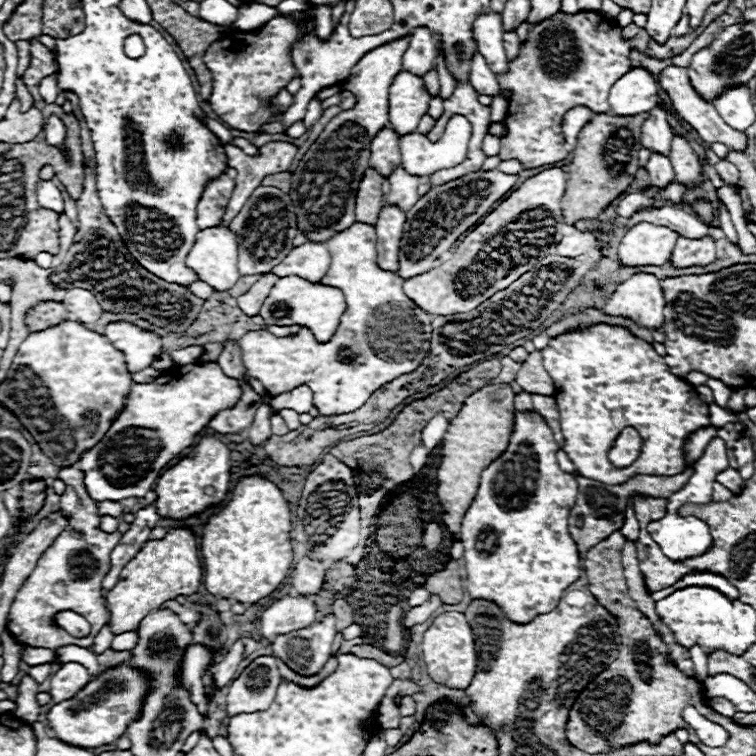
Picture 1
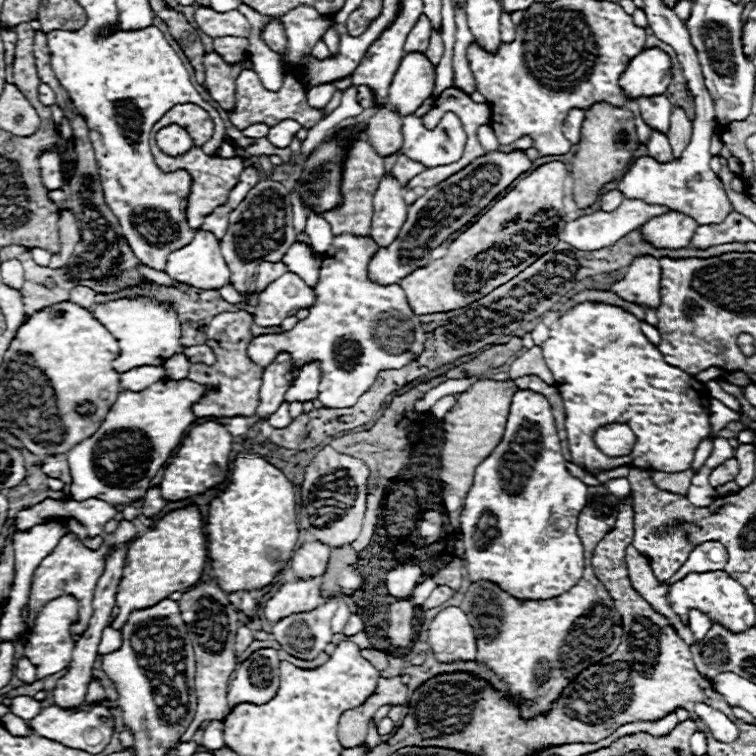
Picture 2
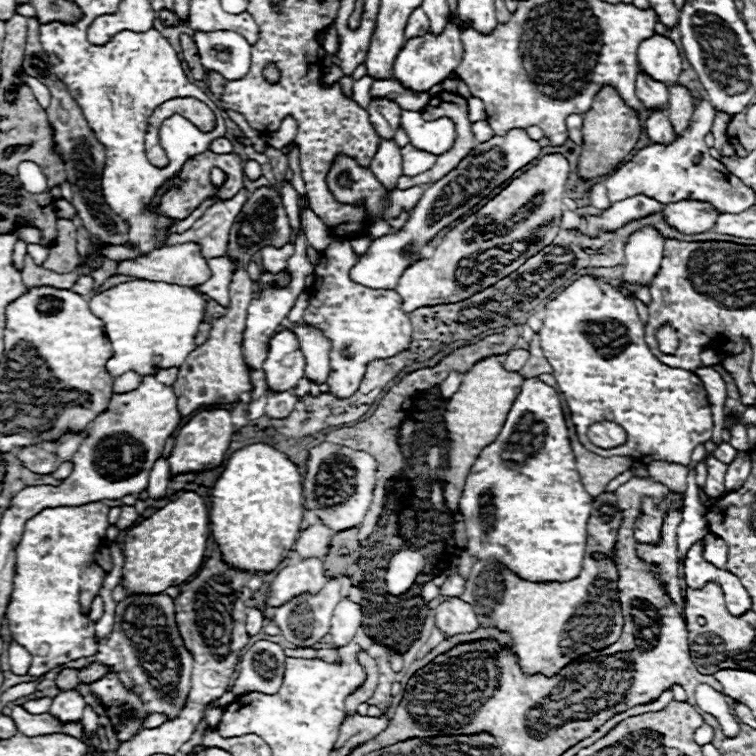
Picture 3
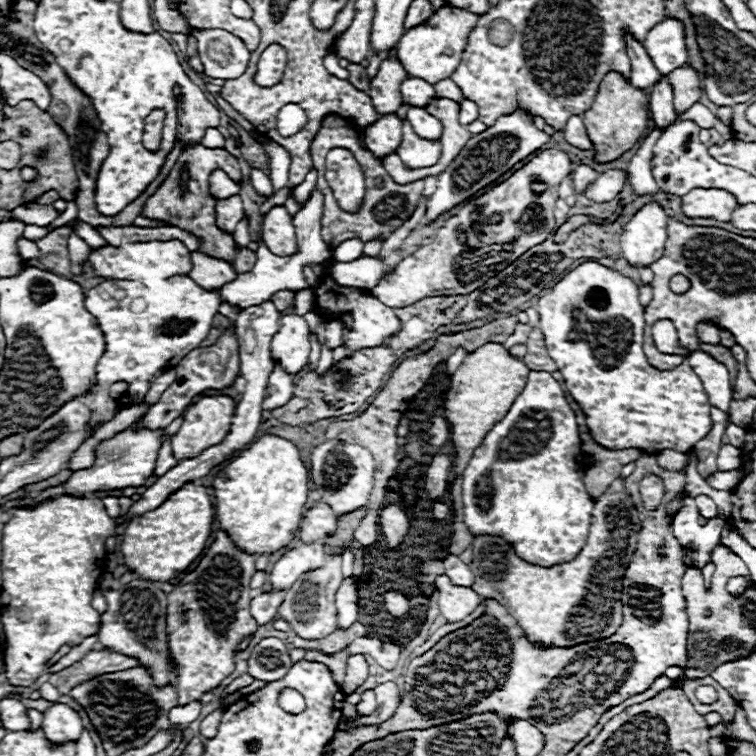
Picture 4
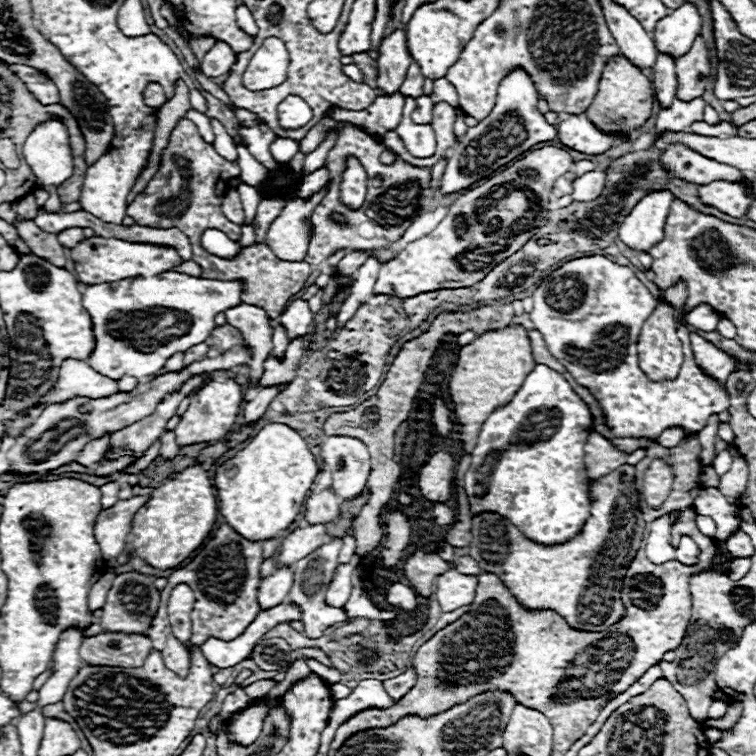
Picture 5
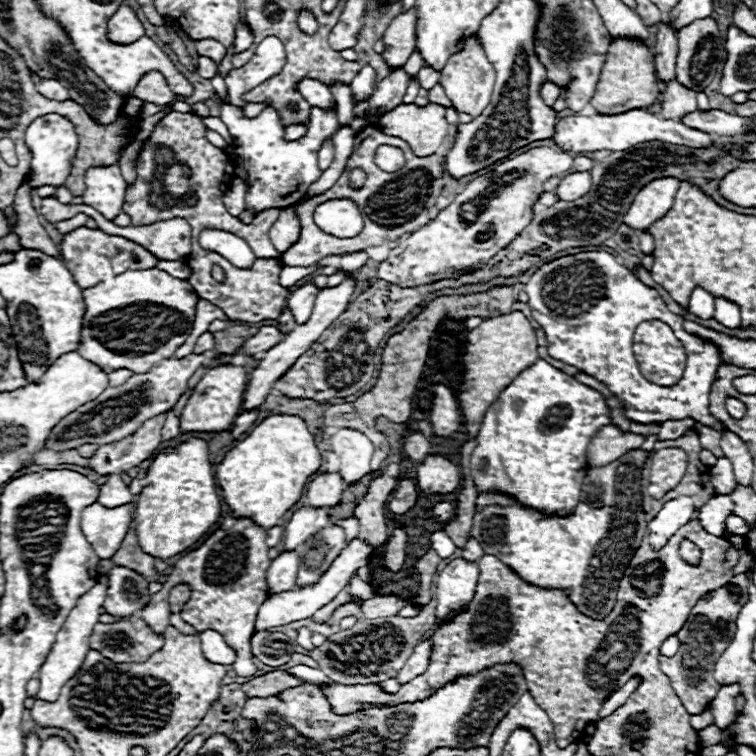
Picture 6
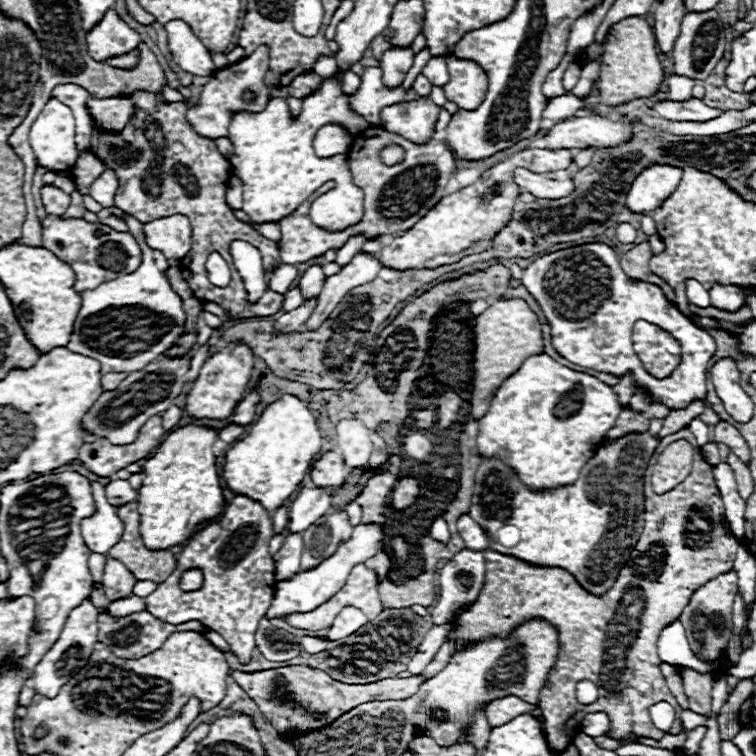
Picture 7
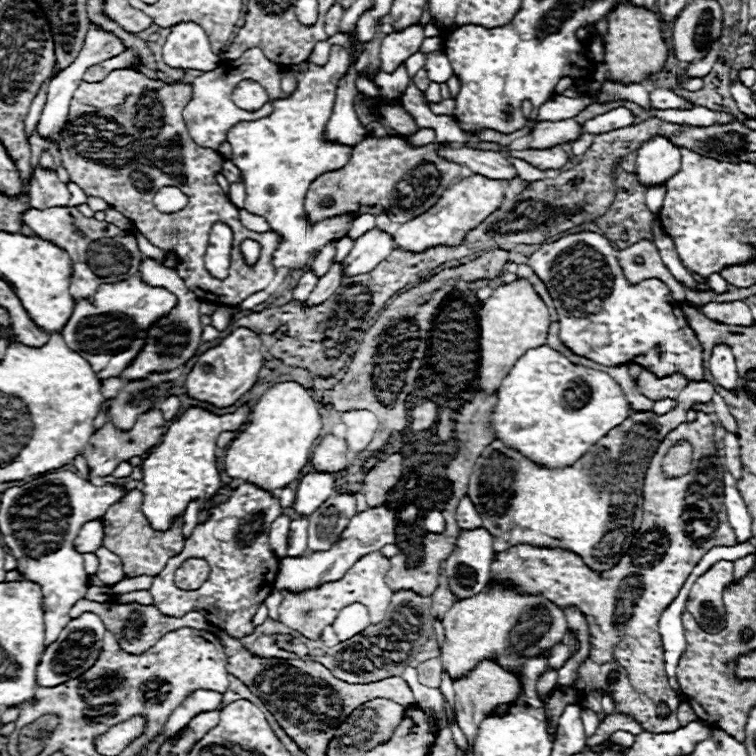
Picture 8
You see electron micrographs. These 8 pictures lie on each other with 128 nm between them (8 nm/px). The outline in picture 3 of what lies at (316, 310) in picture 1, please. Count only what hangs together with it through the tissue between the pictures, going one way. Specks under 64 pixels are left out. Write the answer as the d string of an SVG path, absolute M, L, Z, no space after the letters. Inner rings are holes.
M304 234L296 238L296 252L294 256L288 260L288 272L292 274L292 280L288 286L284 288L274 288L274 286L266 286L262 290L262 294L258 298L254 298L254 302L250 302L248 306L248 318L246 318L246 336L244 336L244 342L242 342L242 348L244 348L244 356L246 356L246 362L254 368L252 372L252 382L254 382L254 392L252 392L252 400L258 400L264 392L266 392L266 380L264 380L264 372L262 372L262 362L266 360L266 354L264 354L264 344L270 342L270 336L276 332L276 328L280 326L280 322L288 316L288 312L292 310L296 298L304 292L306 284L304 284L304 278L306 274L314 274L315 266L306 260L306 238Z

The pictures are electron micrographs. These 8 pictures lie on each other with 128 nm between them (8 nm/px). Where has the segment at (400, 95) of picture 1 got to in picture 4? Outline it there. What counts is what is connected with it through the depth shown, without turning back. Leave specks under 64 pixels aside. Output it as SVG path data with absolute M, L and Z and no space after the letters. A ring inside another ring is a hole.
M444 6L442 10L432 14L432 18L428 22L420 24L412 30L406 30L404 36L400 38L394 54L402 62L408 76L422 78L428 84L436 84L444 78L450 78L452 72L458 68L458 64L462 60L462 52L466 48L468 32L476 26L476 22L478 22L478 16L468 10L462 10L456 6Z

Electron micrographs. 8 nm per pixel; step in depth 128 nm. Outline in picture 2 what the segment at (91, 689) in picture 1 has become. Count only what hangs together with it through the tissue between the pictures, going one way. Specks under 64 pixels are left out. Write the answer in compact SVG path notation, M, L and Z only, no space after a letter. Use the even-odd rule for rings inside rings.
M102 700L98 704L84 702L82 706L76 706L70 710L58 708L58 706L48 706L36 718L32 718L28 724L32 726L34 734L38 734L38 736L62 742L64 746L70 746L70 748L86 750L90 754L102 752L114 734L114 716L112 716L112 706L108 704L108 700Z

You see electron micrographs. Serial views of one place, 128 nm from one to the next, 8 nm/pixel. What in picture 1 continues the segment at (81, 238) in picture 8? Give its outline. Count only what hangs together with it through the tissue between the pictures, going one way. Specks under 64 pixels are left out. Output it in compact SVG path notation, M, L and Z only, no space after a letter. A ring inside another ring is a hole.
M228 226L200 230L196 234L196 244L186 258L186 266L216 290L232 288L240 278L236 234Z

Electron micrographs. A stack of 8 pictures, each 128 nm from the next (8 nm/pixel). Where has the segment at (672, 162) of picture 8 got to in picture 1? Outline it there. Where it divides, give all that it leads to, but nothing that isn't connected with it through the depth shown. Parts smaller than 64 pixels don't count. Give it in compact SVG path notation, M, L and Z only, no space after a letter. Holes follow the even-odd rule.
M634 274L630 280L618 284L616 292L612 294L612 298L608 300L608 304L604 306L604 312L610 316L624 316L634 320L638 326L642 328L650 328L650 330L660 330L662 322L664 322L664 310L666 302L662 296L662 288L658 278L654 278L652 274Z

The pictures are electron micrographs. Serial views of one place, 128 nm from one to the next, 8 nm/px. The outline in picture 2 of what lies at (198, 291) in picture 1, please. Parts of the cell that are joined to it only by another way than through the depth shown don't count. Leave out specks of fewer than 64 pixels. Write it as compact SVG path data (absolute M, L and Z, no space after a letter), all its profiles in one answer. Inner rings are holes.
M142 266L140 270L142 270L144 276L148 276L150 280L154 280L156 284L162 284L162 286L176 286L176 288L184 288L184 286L188 286L188 284L182 284L182 282L174 282L168 274L164 274L164 272L156 272L156 270L148 268L148 266Z

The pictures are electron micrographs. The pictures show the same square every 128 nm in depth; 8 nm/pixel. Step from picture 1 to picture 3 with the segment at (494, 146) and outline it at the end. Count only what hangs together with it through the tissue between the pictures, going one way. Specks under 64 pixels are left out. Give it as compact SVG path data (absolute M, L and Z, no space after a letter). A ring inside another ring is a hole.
M486 120L474 122L474 124L472 124L472 132L474 132L474 136L476 136L478 142L486 142L486 140L490 140L490 136L494 136L494 132L492 132L492 128L488 126Z

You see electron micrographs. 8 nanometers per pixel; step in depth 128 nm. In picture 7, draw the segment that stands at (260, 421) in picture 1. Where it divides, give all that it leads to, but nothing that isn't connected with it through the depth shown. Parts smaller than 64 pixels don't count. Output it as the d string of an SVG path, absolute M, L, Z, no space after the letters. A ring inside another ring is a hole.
M310 266L304 276L300 278L300 290L302 290L302 298L304 300L310 300L310 298L316 298L322 290L322 284L324 284L326 276L322 274L322 268L320 266Z

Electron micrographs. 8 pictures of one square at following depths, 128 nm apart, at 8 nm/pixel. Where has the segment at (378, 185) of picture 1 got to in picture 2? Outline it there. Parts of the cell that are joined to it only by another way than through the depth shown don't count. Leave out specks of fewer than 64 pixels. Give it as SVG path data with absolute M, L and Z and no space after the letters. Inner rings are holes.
M356 138L354 144L350 146L344 172L346 172L344 178L342 178L342 190L344 190L342 196L346 198L344 206L324 214L324 218L330 224L334 236L338 236L342 232L352 232L352 234L358 234L358 236L368 236L370 234L370 226L372 226L372 198L374 198L374 194L378 190L378 182L384 176L382 158L370 148L370 144L366 140Z

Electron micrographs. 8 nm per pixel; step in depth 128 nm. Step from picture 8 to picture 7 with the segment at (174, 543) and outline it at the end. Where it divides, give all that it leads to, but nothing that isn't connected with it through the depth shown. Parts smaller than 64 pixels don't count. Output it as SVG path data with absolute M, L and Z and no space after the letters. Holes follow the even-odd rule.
M128 502L118 508L118 516L124 522L124 534L120 542L108 552L110 558L120 560L140 580L162 582L174 572L174 556L170 550L148 550L140 536L140 514L136 502Z

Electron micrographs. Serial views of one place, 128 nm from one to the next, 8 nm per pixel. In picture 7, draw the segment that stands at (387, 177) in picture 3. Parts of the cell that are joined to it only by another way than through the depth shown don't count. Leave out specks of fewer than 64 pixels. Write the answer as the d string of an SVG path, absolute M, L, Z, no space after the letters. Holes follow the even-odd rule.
M390 48L384 52L384 58L380 62L382 68L382 82L388 88L396 88L404 82L406 72L410 70L414 60L414 52L410 48ZM306 72L302 76L296 76L292 80L290 86L286 88L276 88L270 92L270 98L288 98L288 96L294 96L294 98L306 98L310 94L314 94L314 90L318 90L318 86L322 84L322 78L316 74L316 72Z

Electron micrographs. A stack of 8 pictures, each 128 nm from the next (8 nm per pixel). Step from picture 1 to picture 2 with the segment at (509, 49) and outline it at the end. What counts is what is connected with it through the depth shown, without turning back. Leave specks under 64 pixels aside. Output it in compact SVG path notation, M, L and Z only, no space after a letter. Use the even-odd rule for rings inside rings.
M502 14L500 32L502 32L502 42L512 42L516 38L516 26L512 24L510 16L506 16L506 14Z

